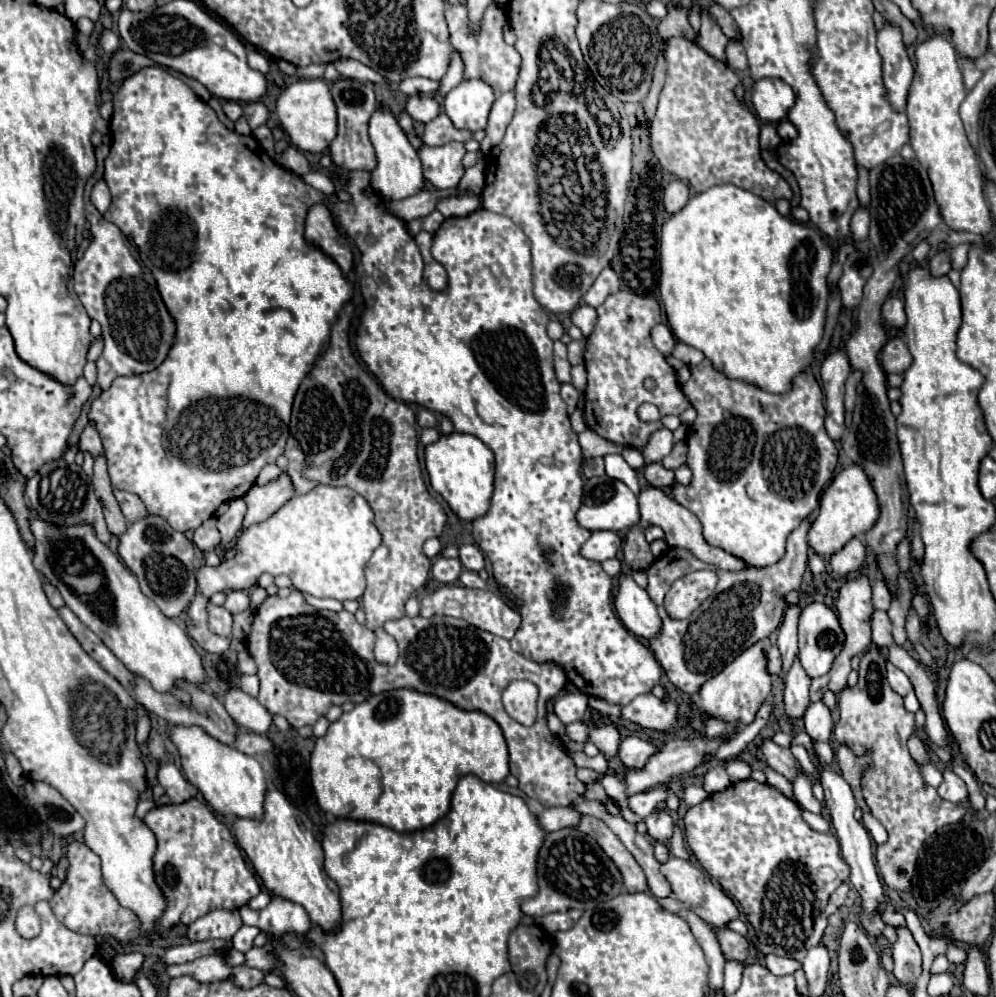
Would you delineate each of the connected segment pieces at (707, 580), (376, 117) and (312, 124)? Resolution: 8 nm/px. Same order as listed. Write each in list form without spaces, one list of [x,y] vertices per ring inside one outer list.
[[[712,571],[688,573],[682,579],[674,581],[670,591],[666,593],[664,607],[668,615],[676,619],[684,619],[688,617],[688,613],[700,607],[702,599],[706,599],[714,591],[714,587],[716,587],[716,573]]]
[[[380,107],[374,111],[370,119],[370,143],[376,149],[376,169],[370,173],[372,189],[382,199],[406,199],[416,195],[424,189],[424,175],[422,175],[422,163],[416,153],[416,149],[410,145],[406,133],[398,125],[396,117],[390,113],[388,107]]]
[[[302,79],[286,87],[276,101],[276,117],[290,141],[302,151],[322,153],[336,137],[336,103],[330,87],[322,79]]]

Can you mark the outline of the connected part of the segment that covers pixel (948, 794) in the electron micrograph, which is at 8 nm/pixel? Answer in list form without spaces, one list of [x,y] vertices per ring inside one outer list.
[[[946,767],[946,769],[942,771],[942,775],[944,775],[944,781],[942,781],[942,785],[938,787],[938,795],[940,795],[942,799],[952,801],[952,803],[966,803],[966,801],[968,801],[966,783],[964,783],[950,767]]]

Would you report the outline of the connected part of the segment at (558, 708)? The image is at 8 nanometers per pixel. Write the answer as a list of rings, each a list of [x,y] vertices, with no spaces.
[[[564,693],[554,703],[554,713],[560,717],[564,725],[574,721],[582,721],[588,709],[588,697],[584,693]]]

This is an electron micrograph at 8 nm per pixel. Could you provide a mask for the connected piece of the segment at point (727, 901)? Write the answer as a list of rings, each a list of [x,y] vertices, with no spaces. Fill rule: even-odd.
[[[672,857],[662,863],[662,873],[666,875],[666,879],[670,881],[672,885],[672,895],[682,901],[684,905],[688,905],[688,909],[692,909],[694,913],[698,913],[704,921],[708,921],[710,925],[714,927],[724,927],[728,925],[730,921],[738,919],[740,911],[736,907],[736,903],[732,901],[732,897],[728,897],[720,887],[716,887],[712,883],[712,879],[702,871],[698,869],[692,861],[686,861],[686,859],[678,859],[678,857]]]

